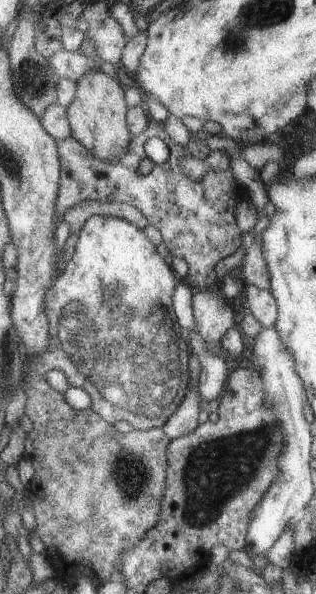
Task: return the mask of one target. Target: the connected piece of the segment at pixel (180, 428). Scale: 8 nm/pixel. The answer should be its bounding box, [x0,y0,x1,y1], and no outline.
[161,388,200,439]

